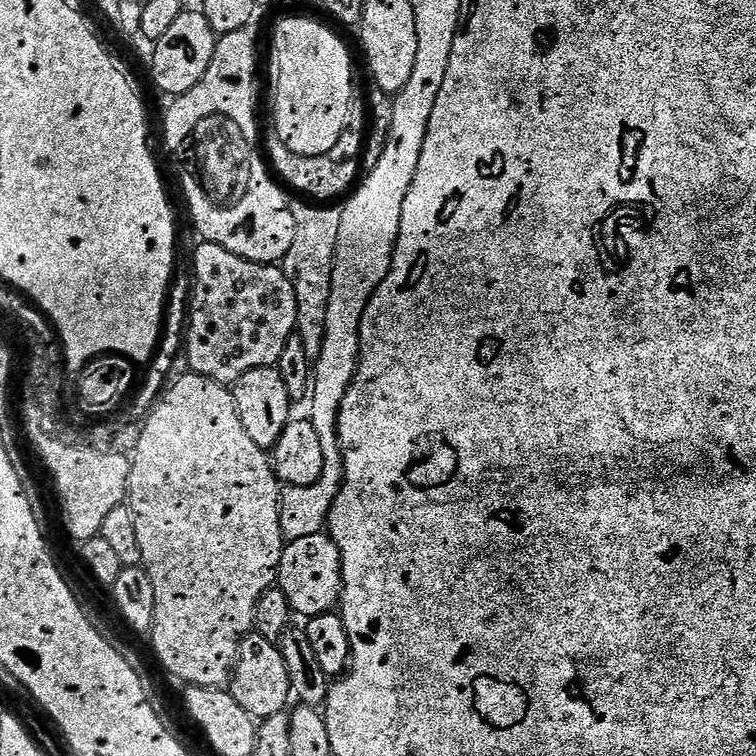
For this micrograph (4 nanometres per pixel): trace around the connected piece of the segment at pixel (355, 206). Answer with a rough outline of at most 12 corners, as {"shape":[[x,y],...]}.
{"shape":[[404,176],[368,177],[340,208],[310,421],[320,480],[280,494],[285,541],[325,531],[344,485],[340,407],[360,323],[392,265]]}

